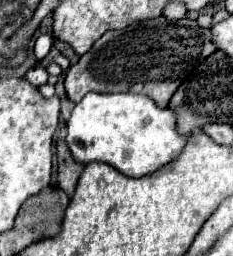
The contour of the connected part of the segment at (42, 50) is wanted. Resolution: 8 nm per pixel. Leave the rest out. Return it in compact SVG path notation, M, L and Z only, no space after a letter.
M40 34L36 40L34 40L34 56L36 60L42 60L48 56L52 48L52 36L50 34Z

